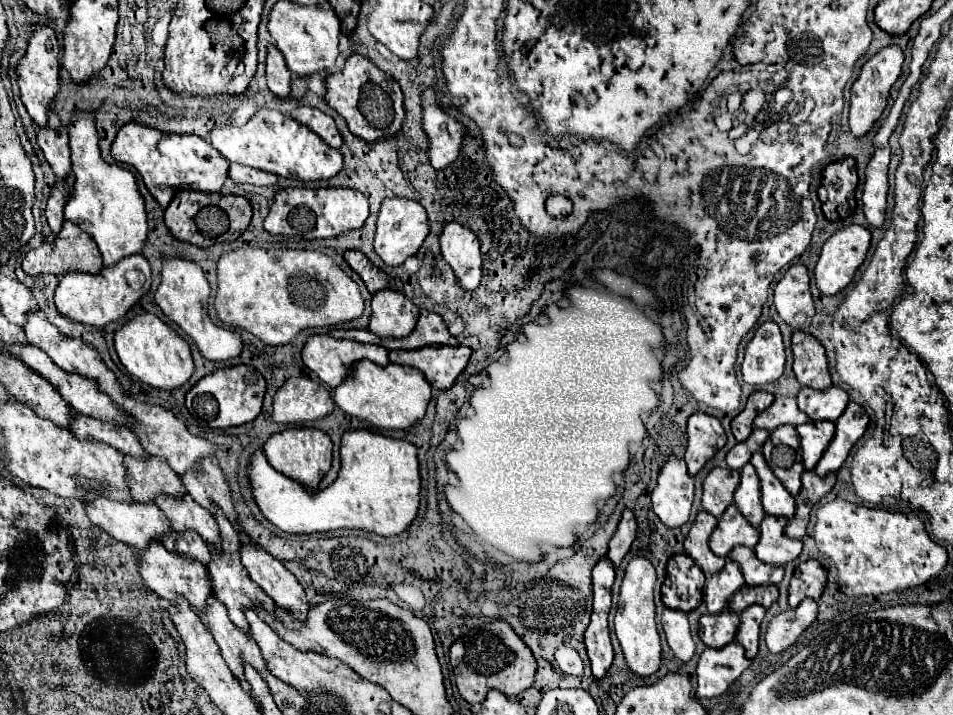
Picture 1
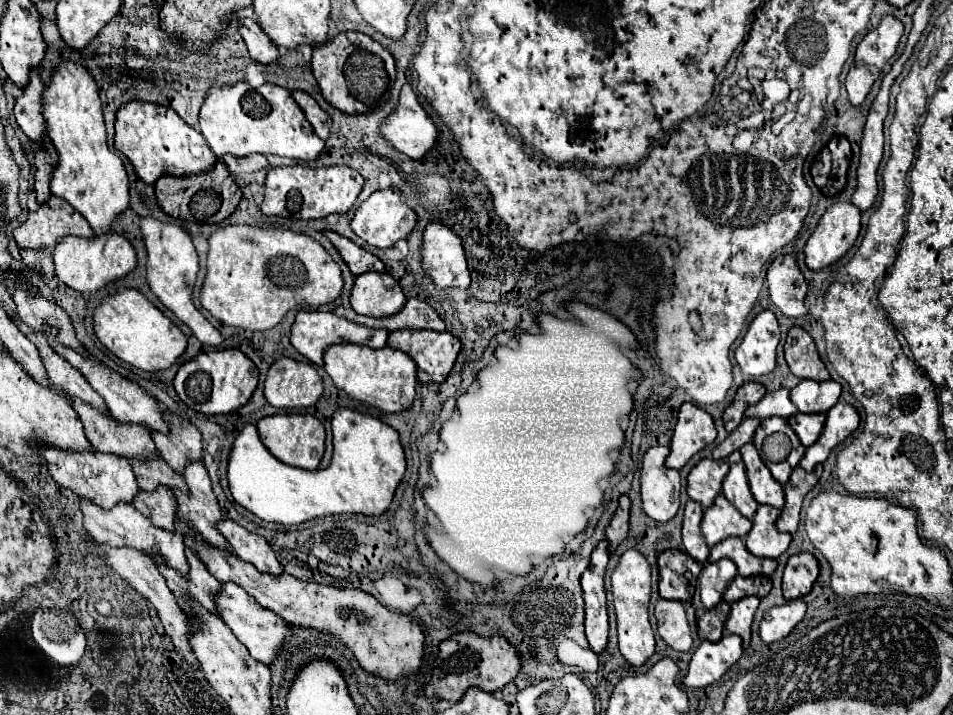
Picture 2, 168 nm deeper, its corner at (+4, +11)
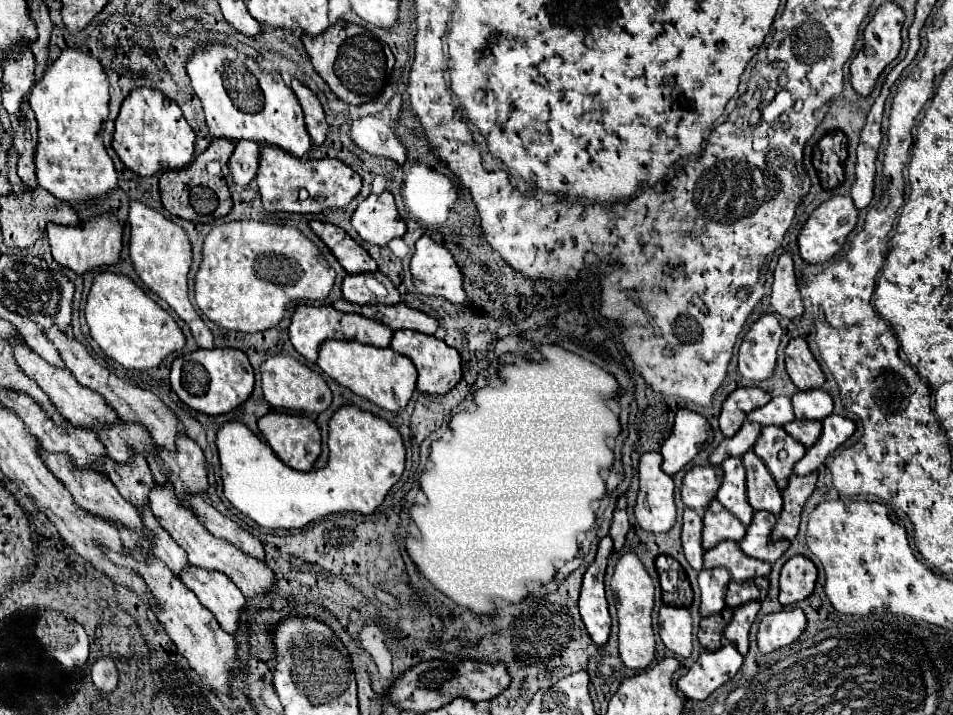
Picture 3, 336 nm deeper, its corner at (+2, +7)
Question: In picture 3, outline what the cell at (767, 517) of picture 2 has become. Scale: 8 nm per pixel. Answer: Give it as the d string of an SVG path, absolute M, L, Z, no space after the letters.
M757 511L753 515L753 521L745 537L739 541L739 547L743 549L743 553L773 565L789 547L787 539L781 539L781 541L769 539L773 525L775 525L775 515L771 515L769 511Z

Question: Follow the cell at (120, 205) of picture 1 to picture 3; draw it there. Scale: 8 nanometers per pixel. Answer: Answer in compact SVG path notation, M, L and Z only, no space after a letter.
M63 49L61 55L47 67L43 79L33 87L29 105L37 121L37 147L35 147L35 175L37 183L61 201L85 201L97 195L107 195L117 187L117 173L111 157L105 151L101 129L107 119L109 107L109 81L97 57L77 49Z

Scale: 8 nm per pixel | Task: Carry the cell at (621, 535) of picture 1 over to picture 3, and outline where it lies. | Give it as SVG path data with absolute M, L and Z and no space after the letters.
M619 497L617 507L615 507L615 517L611 523L611 531L609 531L615 551L621 551L627 531L629 531L629 519L627 519L627 511L625 511L625 497Z

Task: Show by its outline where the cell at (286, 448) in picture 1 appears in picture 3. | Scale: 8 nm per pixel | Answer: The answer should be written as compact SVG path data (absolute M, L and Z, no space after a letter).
M267 413L259 419L259 429L265 441L271 445L275 455L289 467L297 471L311 471L313 463L321 453L321 433L319 427L303 415L289 415L289 413Z

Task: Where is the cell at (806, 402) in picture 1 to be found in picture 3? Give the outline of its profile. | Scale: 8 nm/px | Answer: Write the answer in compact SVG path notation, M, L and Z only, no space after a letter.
M823 389L799 391L793 395L793 413L797 419L817 419L823 421L833 413L833 399Z

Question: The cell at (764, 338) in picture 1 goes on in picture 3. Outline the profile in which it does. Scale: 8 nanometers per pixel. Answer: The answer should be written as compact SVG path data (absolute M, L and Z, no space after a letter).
M775 315L759 317L739 347L739 373L751 381L773 375L775 353L781 343L781 327Z

